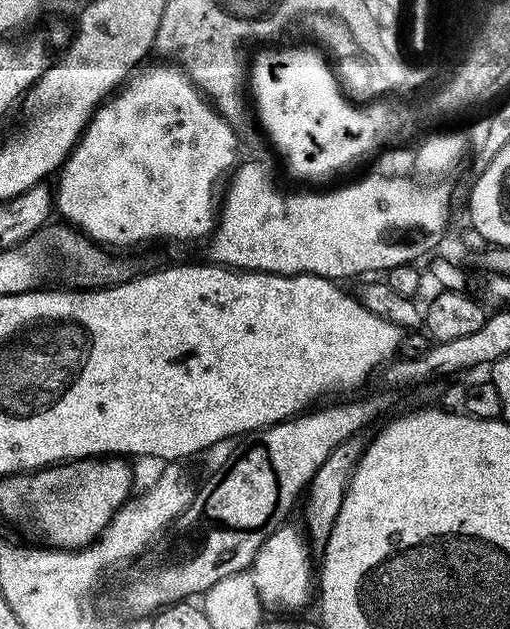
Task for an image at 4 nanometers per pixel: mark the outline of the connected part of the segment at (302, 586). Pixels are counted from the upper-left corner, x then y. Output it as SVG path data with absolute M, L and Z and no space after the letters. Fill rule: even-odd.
M285 524L264 541L250 567L252 583L258 592L261 605L278 606L294 610L302 607L310 598L314 588L314 570L310 562L310 551L305 535L296 527Z

